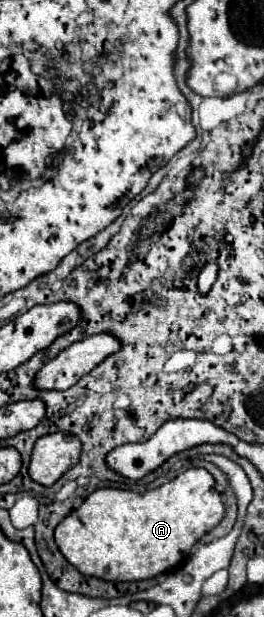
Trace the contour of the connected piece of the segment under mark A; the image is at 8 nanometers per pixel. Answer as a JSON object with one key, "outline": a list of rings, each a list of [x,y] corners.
{"outline":[[[189,468],[157,490],[137,494],[119,488],[99,488],[85,498],[85,502],[65,516],[55,528],[55,542],[71,566],[85,576],[95,576],[109,582],[131,582],[155,578],[163,572],[175,570],[193,544],[209,530],[213,530],[225,516],[221,496],[215,492],[215,480],[205,468]]]}

